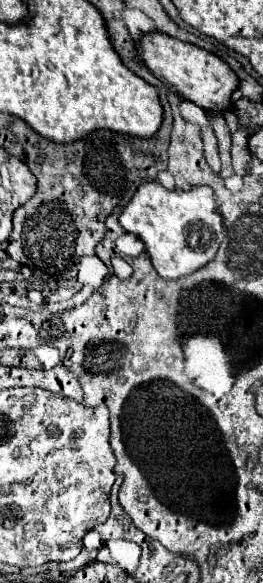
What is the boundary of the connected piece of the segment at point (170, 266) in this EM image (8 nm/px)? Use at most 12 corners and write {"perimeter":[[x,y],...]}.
{"perimeter":[[144,183],[120,213],[162,279],[210,263],[214,193]]}

